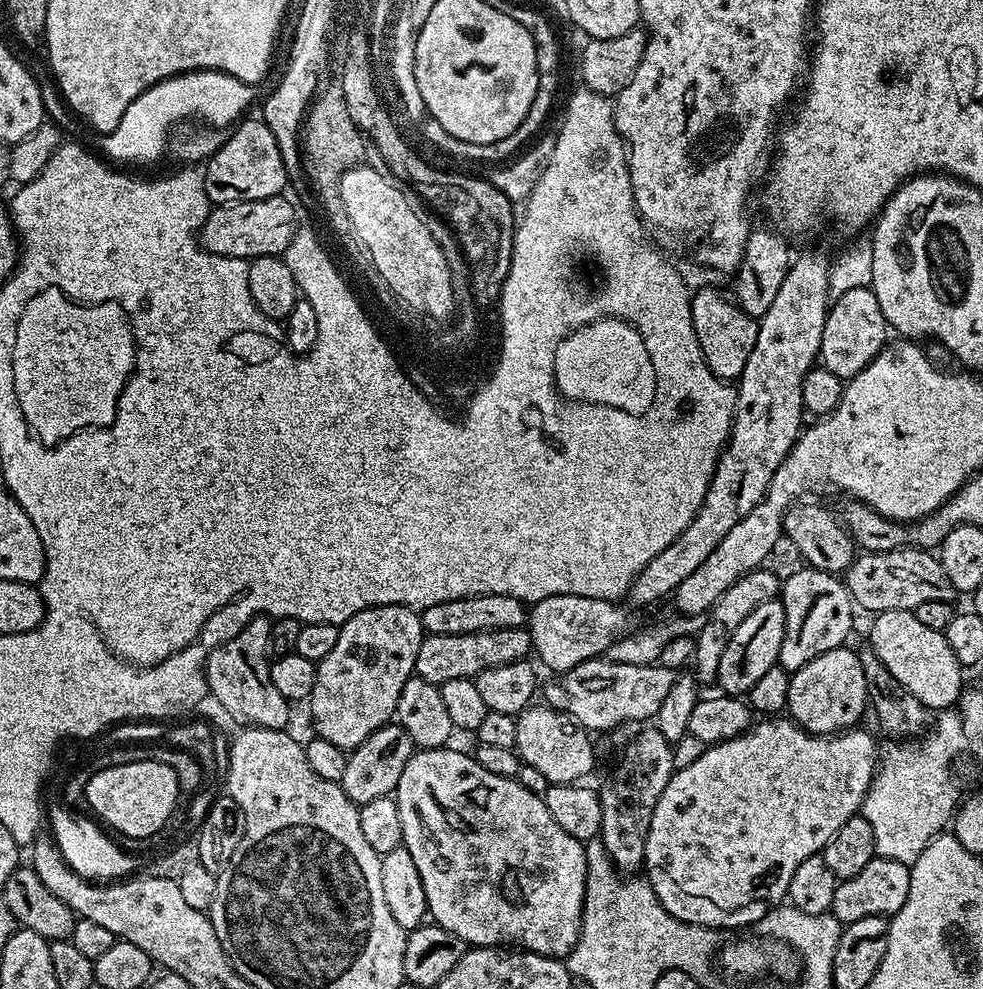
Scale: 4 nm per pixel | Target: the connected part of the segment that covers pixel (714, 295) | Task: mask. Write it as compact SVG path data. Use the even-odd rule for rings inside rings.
M700 288L697 292L695 289L691 298L692 329L696 331L706 366L710 366L720 380L739 381L742 370L746 370L746 361L754 351L754 342L758 342L759 319L740 308L735 299L727 300L716 288Z

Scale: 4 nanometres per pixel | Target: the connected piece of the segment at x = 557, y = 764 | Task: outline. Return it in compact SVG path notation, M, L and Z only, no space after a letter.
M533 702L516 717L516 725L516 755L524 764L539 770L549 784L575 784L591 774L596 764L596 752L592 749L593 737L567 712L559 712L543 702Z

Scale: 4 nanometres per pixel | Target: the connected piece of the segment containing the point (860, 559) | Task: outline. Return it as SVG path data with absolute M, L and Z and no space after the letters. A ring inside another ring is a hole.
M911 546L857 555L844 573L844 581L853 603L871 614L886 610L915 611L924 602L942 600L951 603L958 594L945 576L939 557L929 549Z

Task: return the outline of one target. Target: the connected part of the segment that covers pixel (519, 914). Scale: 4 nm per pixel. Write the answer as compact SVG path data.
M452 746L442 748L425 748L413 751L406 762L406 770L402 770L402 778L398 778L398 786L394 793L398 806L398 814L402 818L403 848L414 858L414 866L418 866L418 875L422 878L422 890L426 890L428 916L439 928L450 930L468 946L515 946L520 940L542 940L546 946L537 950L540 956L567 958L572 947L580 937L580 919L584 913L584 895L586 894L586 854L585 841L566 834L558 822L546 810L543 795L531 792L522 787L519 779L502 778L498 774L490 774L481 766L475 755L455 752Z

